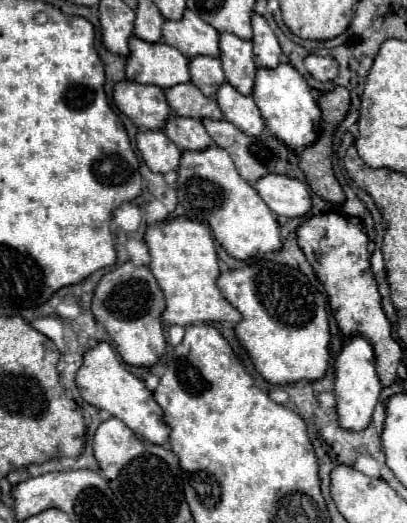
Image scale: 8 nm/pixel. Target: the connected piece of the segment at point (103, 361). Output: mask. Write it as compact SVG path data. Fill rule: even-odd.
M98 343L96 347L86 351L84 363L76 375L76 383L82 399L94 405L96 409L104 409L112 417L122 419L136 435L142 435L150 443L158 443L158 445L168 443L170 427L162 419L164 411L154 401L154 395L144 385L144 381L128 371L128 367L120 361L118 353L108 343Z

